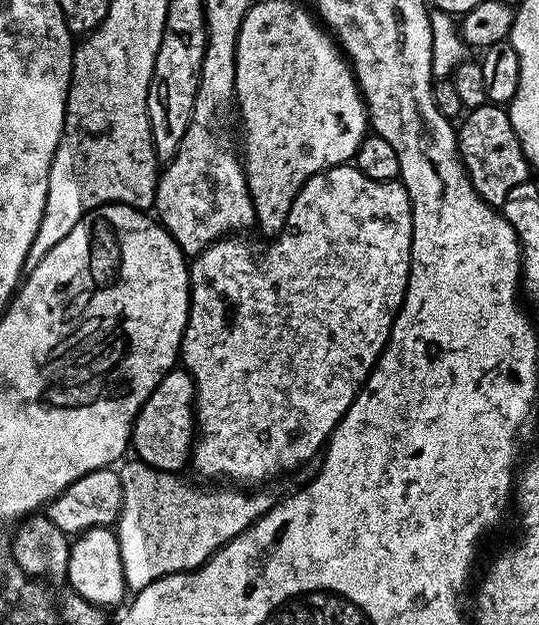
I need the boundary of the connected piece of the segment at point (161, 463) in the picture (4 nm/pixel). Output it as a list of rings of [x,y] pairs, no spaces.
[[[183,369],[167,371],[136,414],[130,444],[131,450],[136,450],[135,458],[159,471],[183,472],[183,467],[189,466],[194,440],[198,435],[195,405],[196,383],[192,380],[192,374]]]

